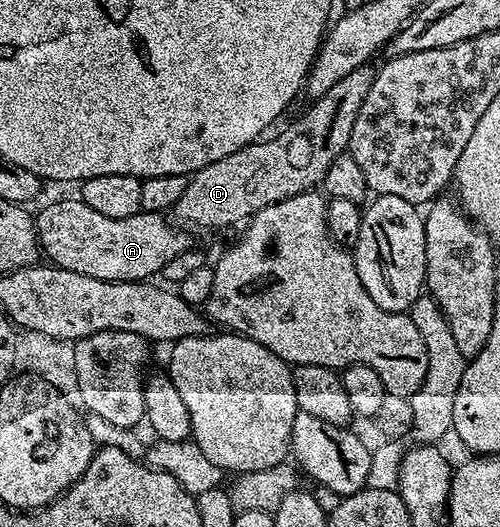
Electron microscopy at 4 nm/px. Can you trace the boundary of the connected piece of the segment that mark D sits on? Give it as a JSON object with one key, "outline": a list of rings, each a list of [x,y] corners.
{"outline":[[[366,65],[347,73],[323,97],[312,100],[310,107],[294,123],[290,122],[275,141],[248,143],[243,149],[194,172],[175,213],[201,227],[229,227],[252,218],[267,205],[320,186],[332,161],[346,154],[355,117],[359,117],[359,109],[363,109],[363,101],[367,101],[367,93],[377,76],[377,71],[371,68]]]}

